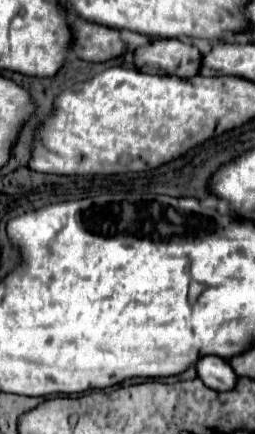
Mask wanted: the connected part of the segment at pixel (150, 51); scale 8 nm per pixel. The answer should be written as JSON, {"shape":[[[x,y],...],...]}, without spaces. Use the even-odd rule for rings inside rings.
{"shape":[[[177,39],[153,41],[135,49],[135,67],[147,75],[175,75],[191,79],[199,75],[201,51]]]}

